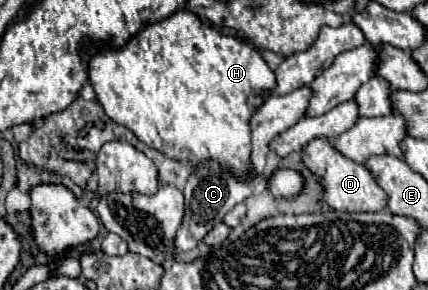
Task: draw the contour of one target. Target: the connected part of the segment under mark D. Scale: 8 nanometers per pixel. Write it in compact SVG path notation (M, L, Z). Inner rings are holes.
M316 138L304 148L304 164L312 168L312 172L320 174L326 184L324 202L332 210L348 210L348 212L380 212L386 208L388 194L376 184L366 164L352 162L350 158L344 158L340 150L332 146L328 138Z

